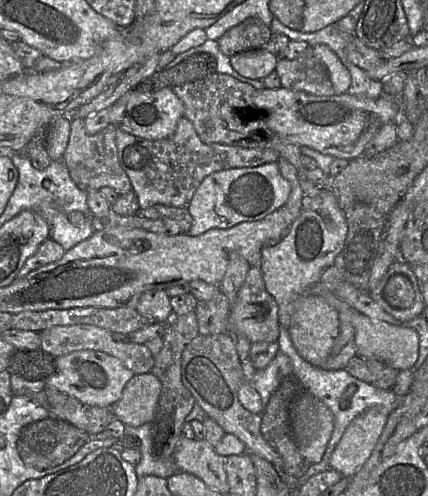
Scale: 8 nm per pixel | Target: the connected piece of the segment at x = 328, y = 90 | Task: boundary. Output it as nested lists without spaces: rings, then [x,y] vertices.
[[[311,46],[298,58],[279,59],[275,70],[283,88],[316,96],[335,95],[328,71],[313,55]]]

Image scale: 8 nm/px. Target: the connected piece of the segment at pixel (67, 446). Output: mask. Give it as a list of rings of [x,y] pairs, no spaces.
[[[47,418],[29,423],[20,430],[17,450],[25,464],[42,470],[72,457],[88,439],[89,434],[85,430],[61,419]]]

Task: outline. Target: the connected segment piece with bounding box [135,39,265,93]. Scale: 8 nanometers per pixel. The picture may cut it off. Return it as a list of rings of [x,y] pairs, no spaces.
[[[207,39],[202,45],[176,55],[175,59],[169,64],[173,64],[173,67],[159,69],[151,77],[138,84],[135,90],[145,93],[155,92],[163,88],[173,88],[198,81],[214,73],[228,74],[239,81],[252,85],[256,90],[265,88],[262,80],[246,78],[237,73],[231,65],[230,57],[220,51],[216,40]]]

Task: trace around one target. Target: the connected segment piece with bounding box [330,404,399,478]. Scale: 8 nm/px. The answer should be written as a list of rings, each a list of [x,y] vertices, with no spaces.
[[[377,405],[353,419],[330,457],[331,468],[344,477],[354,476],[371,456],[389,415],[398,406]]]

